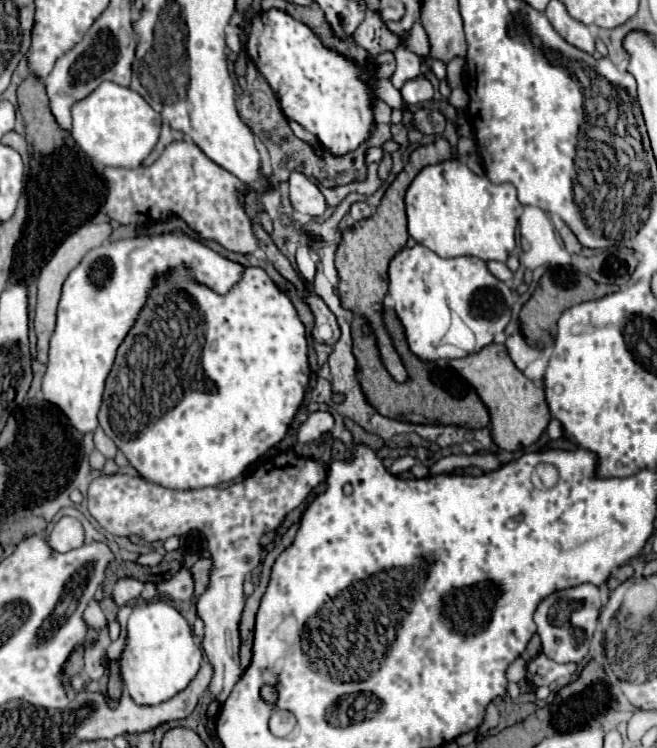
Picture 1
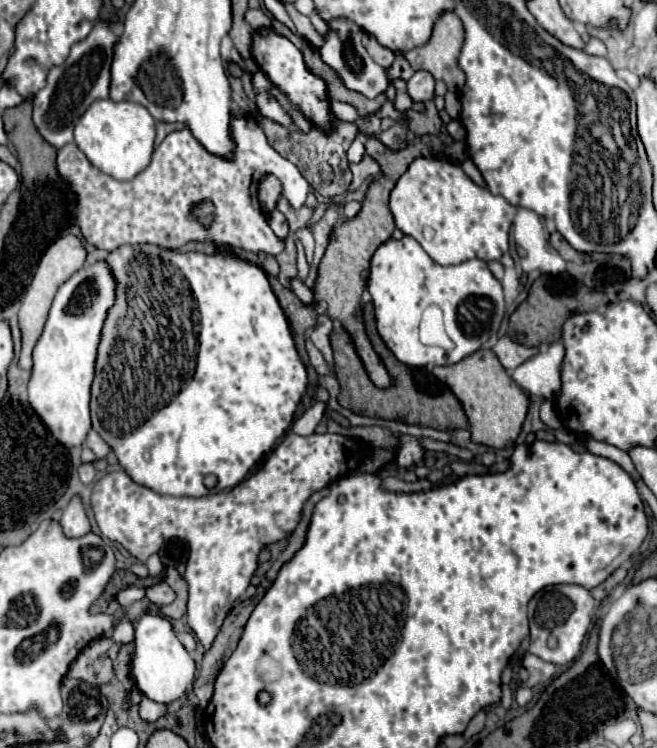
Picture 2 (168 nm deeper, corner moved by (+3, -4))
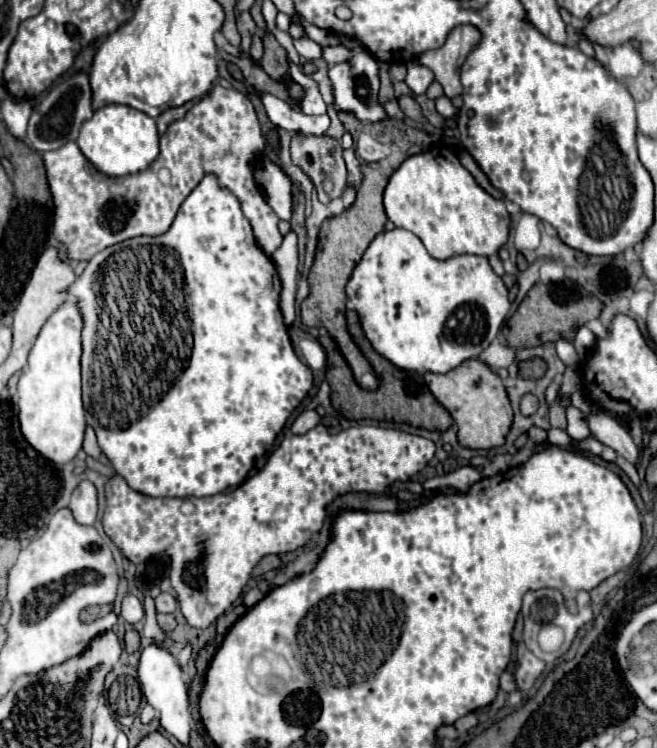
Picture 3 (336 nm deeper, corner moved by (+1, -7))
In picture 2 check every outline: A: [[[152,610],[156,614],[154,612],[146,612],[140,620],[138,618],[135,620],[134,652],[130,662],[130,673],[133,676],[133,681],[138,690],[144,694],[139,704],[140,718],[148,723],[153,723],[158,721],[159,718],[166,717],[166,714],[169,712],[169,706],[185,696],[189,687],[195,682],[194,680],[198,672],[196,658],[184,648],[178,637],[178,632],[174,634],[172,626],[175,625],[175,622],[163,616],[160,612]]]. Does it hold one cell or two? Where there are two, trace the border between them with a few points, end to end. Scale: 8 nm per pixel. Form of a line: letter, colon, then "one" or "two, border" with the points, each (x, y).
A: two, border (144, 696), (157, 701), (169, 705)

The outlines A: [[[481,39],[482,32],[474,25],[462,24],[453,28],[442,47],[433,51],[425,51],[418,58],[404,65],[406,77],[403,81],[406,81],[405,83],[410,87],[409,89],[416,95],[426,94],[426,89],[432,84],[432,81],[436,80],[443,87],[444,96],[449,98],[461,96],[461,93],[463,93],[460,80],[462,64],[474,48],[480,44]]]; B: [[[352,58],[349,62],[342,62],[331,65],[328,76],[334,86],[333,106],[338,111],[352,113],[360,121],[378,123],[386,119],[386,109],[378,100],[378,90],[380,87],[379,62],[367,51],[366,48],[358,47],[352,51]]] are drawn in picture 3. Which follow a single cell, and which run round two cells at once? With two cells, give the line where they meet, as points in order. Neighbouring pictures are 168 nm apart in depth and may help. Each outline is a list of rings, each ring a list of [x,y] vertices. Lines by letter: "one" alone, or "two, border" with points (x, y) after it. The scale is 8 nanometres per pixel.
A: two, border (415, 59), (427, 66), (432, 71), (435, 79)
B: one

